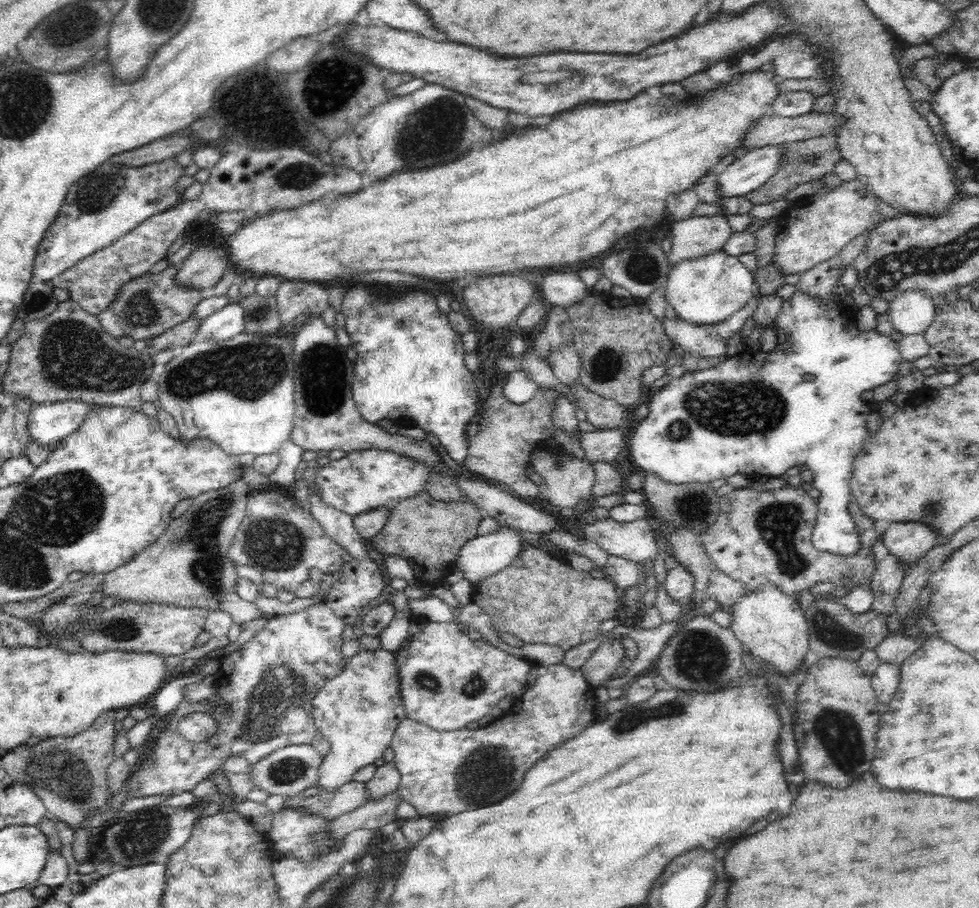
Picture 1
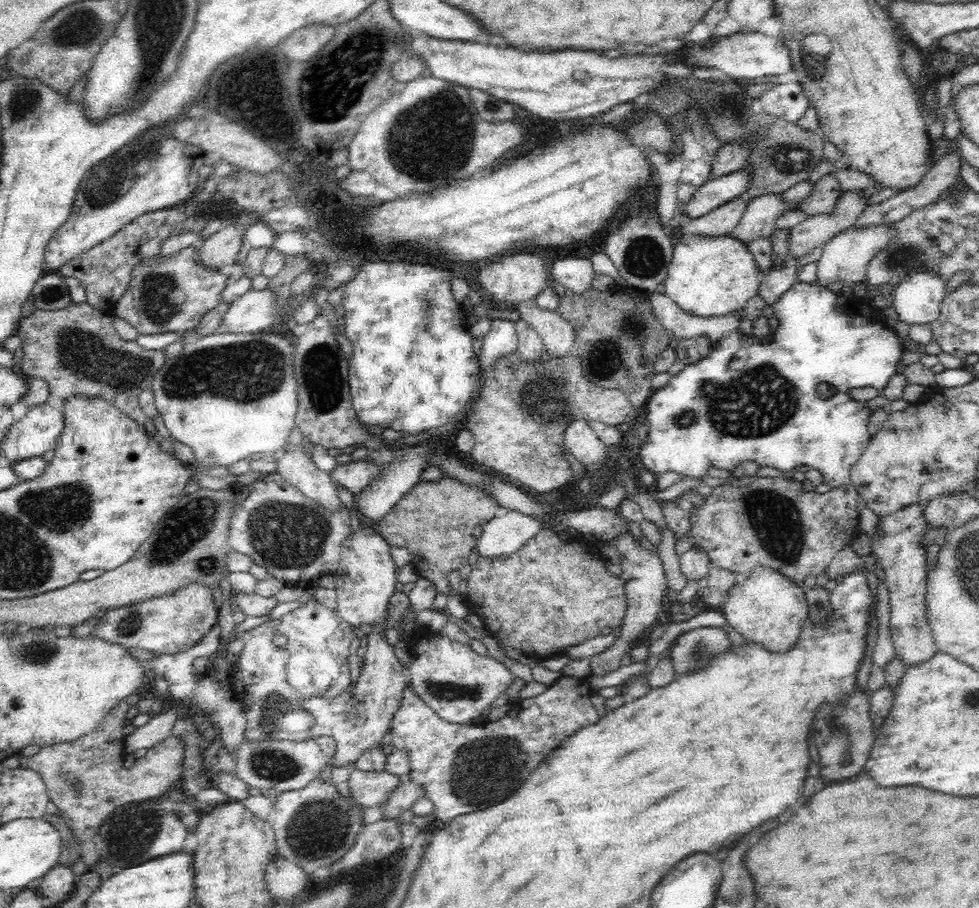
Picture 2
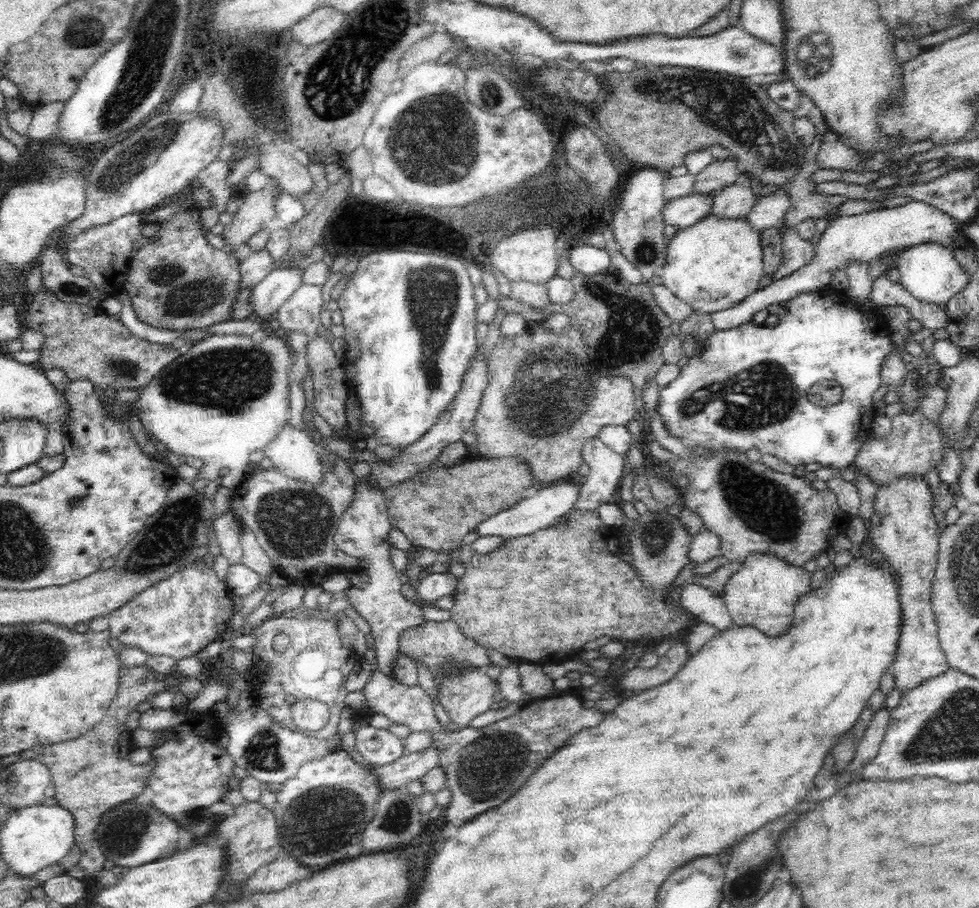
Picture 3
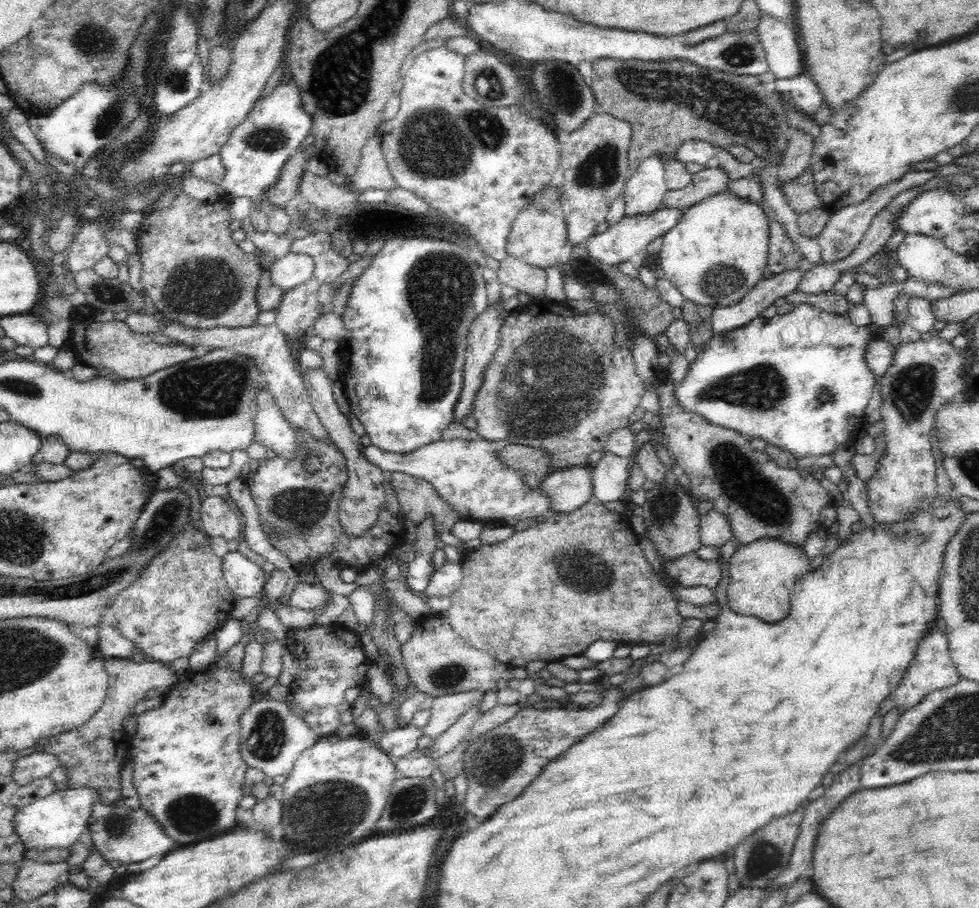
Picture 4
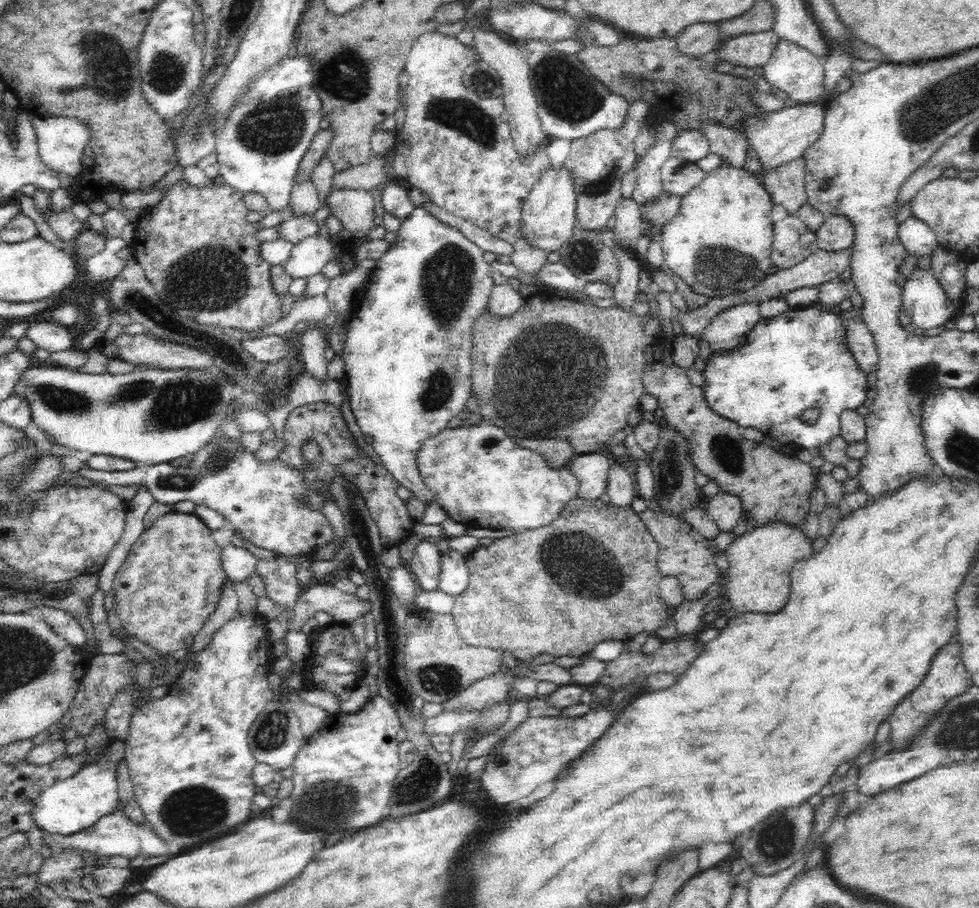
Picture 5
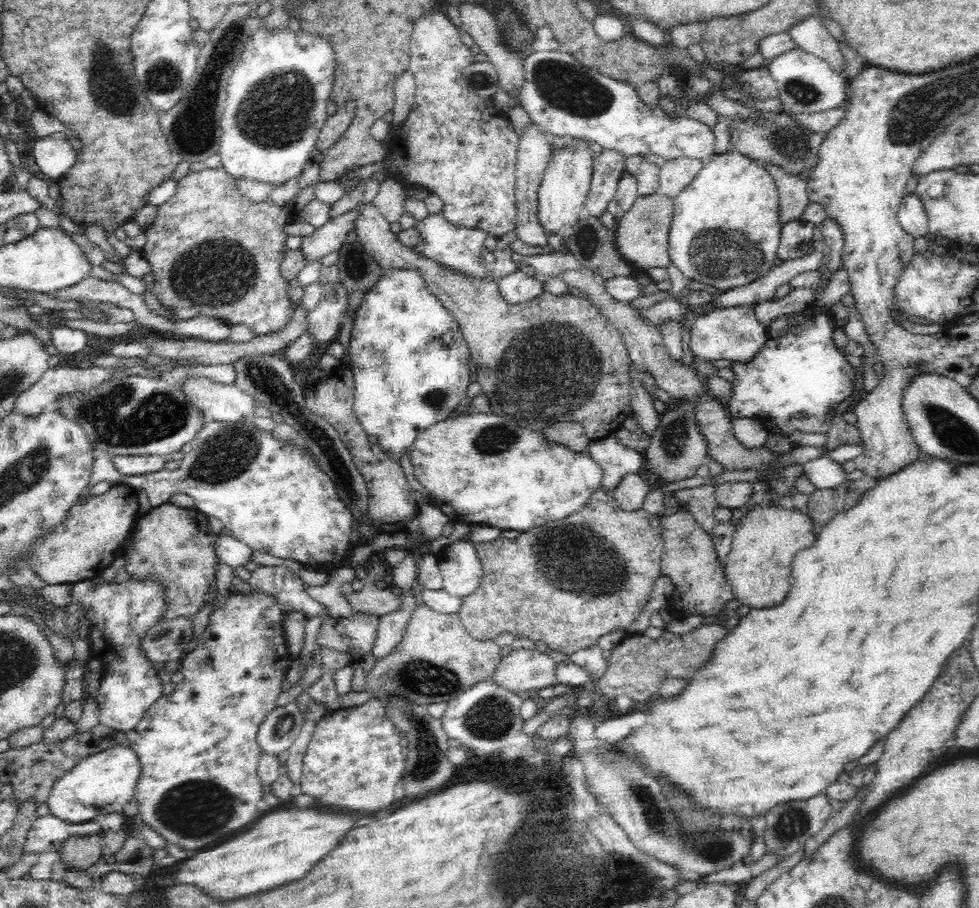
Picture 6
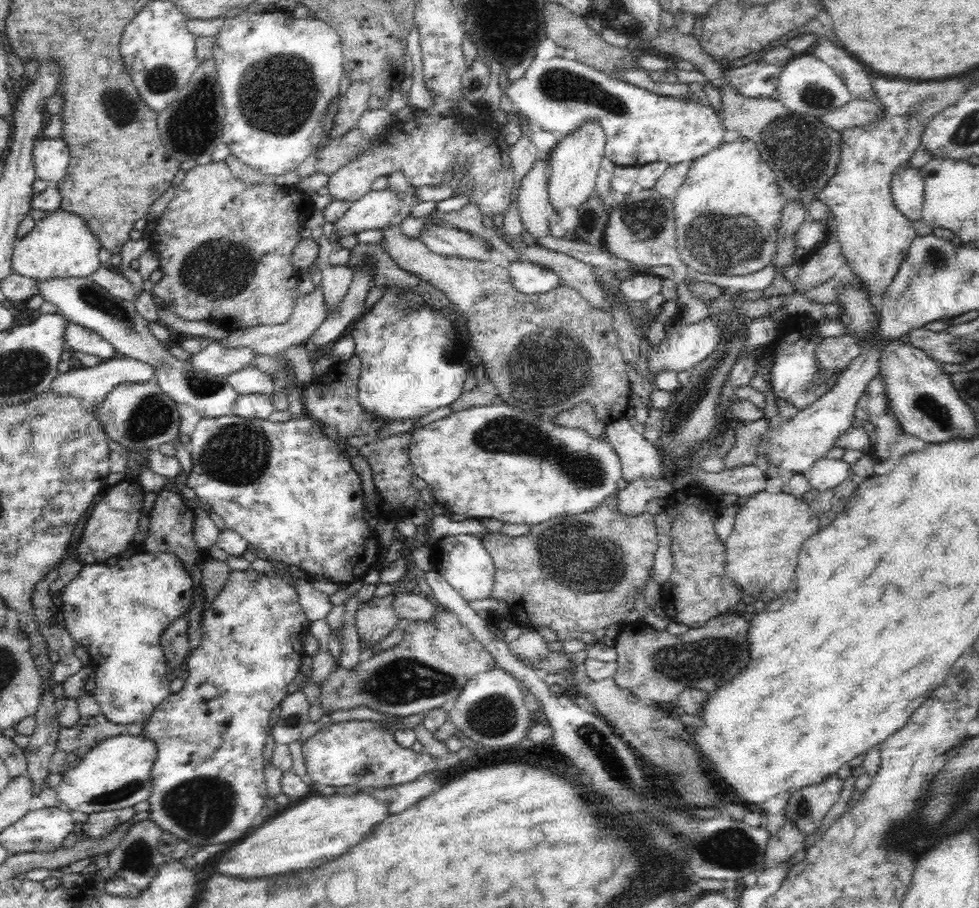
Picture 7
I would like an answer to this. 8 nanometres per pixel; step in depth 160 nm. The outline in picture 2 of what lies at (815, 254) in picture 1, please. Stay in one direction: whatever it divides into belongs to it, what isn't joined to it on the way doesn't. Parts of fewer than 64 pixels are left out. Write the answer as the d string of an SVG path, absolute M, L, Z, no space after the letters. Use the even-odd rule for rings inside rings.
M843 191L830 214L815 214L789 228L789 256L802 258L814 248L823 247L830 238L852 228L868 206L862 191Z

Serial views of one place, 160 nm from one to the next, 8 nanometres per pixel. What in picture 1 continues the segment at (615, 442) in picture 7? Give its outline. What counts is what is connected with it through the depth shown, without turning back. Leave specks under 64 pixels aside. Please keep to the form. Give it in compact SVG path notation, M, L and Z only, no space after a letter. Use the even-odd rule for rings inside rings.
M500 524L498 530L487 536L476 536L460 548L455 568L464 573L464 578L473 586L484 578L510 566L524 549L526 543L520 537L518 528Z

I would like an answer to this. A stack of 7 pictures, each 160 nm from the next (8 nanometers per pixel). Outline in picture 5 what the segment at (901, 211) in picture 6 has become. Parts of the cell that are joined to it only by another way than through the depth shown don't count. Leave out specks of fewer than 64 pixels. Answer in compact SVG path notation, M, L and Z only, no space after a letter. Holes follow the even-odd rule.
M908 216L899 225L898 236L908 255L920 258L932 255L939 244L936 233L925 222L913 216Z

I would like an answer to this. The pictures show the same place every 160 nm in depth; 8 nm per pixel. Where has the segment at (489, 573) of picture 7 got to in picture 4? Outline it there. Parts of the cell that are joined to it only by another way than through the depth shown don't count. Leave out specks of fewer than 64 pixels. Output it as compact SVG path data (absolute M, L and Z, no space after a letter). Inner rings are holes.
M448 560L438 567L430 577L423 596L446 598L460 588L463 579L463 566Z

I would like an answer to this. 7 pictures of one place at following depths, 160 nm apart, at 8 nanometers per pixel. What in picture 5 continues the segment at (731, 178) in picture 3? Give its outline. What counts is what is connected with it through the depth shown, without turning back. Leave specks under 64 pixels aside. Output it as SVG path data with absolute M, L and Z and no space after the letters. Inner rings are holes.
M662 192L652 202L640 204L640 211L642 211L642 219L652 223L652 230L650 234L644 236L643 241L639 243L636 256L644 257L644 250L646 242L650 242L652 238L659 239L661 236L662 227L674 218L680 208L680 200L683 196L673 195L670 192Z

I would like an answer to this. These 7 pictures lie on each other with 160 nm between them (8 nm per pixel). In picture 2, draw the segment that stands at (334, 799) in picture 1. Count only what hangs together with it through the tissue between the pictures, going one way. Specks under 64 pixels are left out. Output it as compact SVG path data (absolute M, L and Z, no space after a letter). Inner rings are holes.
M357 767L350 772L348 790L353 801L366 808L382 804L400 781L408 781L409 775L396 776L385 770L364 772Z

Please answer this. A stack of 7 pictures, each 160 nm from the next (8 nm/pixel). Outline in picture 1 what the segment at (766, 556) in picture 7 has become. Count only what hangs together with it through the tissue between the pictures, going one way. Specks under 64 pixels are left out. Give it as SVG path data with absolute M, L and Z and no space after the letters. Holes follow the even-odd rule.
M766 582L725 610L731 616L731 629L743 648L759 661L771 664L776 672L784 676L794 674L809 654L809 626L805 612L792 595L784 594L777 586Z

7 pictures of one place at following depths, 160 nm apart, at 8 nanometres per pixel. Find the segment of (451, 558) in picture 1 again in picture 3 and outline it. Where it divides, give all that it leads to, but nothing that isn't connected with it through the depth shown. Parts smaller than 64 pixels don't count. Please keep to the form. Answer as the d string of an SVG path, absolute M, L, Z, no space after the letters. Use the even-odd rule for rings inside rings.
M517 456L484 458L484 460L461 462L452 467L428 468L416 477L386 490L388 519L391 526L398 528L406 535L412 546L453 556L461 550L464 537L473 532L480 522L501 511L510 510L521 501L522 493L534 483L536 481L529 472L527 462L523 462Z

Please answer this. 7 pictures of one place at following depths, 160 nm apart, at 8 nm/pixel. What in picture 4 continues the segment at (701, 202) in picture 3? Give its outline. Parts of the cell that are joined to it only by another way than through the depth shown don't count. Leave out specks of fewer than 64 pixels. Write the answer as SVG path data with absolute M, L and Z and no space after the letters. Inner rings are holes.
M664 208L652 212L652 214L638 214L638 216L624 216L619 222L610 225L603 233L591 236L586 242L587 253L593 260L599 260L604 264L620 264L630 260L638 252L643 253L646 246L658 236L664 236L672 226L676 226L682 220L685 209Z

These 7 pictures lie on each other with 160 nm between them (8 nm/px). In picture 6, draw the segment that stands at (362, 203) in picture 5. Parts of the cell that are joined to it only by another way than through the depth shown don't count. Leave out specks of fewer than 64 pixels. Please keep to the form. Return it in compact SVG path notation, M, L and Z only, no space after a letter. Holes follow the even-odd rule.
M372 202L360 205L353 230L357 241L382 269L400 267L412 269L422 276L430 291L452 313L461 326L461 333L469 348L469 356L476 366L476 382L488 397L491 412L498 416L510 416L519 426L542 432L554 422L579 422L586 438L600 440L615 434L624 420L632 416L630 377L631 358L622 333L608 322L598 307L592 305L585 296L554 295L542 291L536 298L510 304L499 293L497 280L470 279L437 262L417 254L412 246L402 246L396 240L396 233L390 230L389 222Z

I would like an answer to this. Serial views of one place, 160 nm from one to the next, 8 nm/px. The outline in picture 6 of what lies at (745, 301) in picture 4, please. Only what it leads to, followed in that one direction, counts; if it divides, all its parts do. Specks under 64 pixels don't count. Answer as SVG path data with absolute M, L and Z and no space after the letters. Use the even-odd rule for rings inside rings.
M730 306L713 309L712 312L695 317L690 323L691 350L702 360L751 361L765 343L765 326L750 306Z

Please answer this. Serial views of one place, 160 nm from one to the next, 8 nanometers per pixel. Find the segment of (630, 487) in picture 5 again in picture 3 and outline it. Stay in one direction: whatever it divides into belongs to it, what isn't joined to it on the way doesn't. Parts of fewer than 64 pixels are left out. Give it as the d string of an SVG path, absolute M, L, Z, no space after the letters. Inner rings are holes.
M597 436L584 442L581 453L590 473L584 478L573 510L597 511L602 504L617 499L621 480L626 475L626 455L614 452Z

